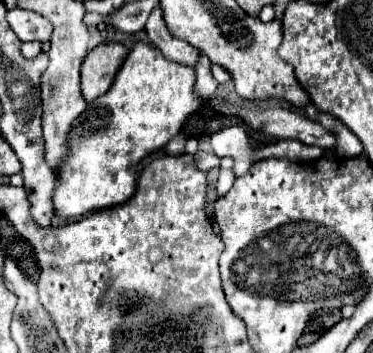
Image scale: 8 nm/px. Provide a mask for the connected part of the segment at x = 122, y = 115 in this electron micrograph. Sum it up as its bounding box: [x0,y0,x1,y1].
[52,42,210,220]

